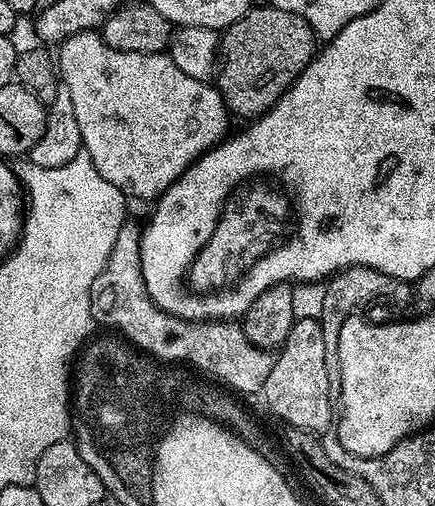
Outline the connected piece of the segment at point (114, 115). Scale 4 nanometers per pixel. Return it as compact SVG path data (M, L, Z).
M87 31L72 35L57 46L56 68L61 84L72 95L72 111L76 111L76 123L80 123L85 156L128 199L139 197L153 202L161 197L203 153L222 142L231 128L232 114L217 88L184 75L165 52L116 51L108 47L101 32Z

